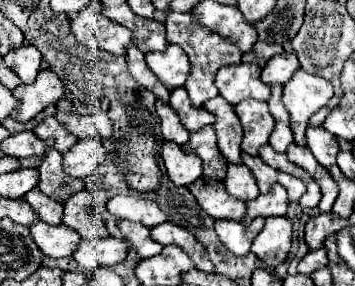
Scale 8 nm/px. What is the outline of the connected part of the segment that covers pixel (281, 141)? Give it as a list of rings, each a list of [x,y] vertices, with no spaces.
[[[280,84],[272,86],[272,96],[270,96],[268,104],[270,104],[270,114],[276,120],[276,126],[274,126],[274,132],[272,132],[268,144],[276,152],[286,152],[286,148],[294,142],[294,136],[292,136],[292,130],[290,130],[288,112],[286,112],[286,108],[282,104],[282,86]]]

